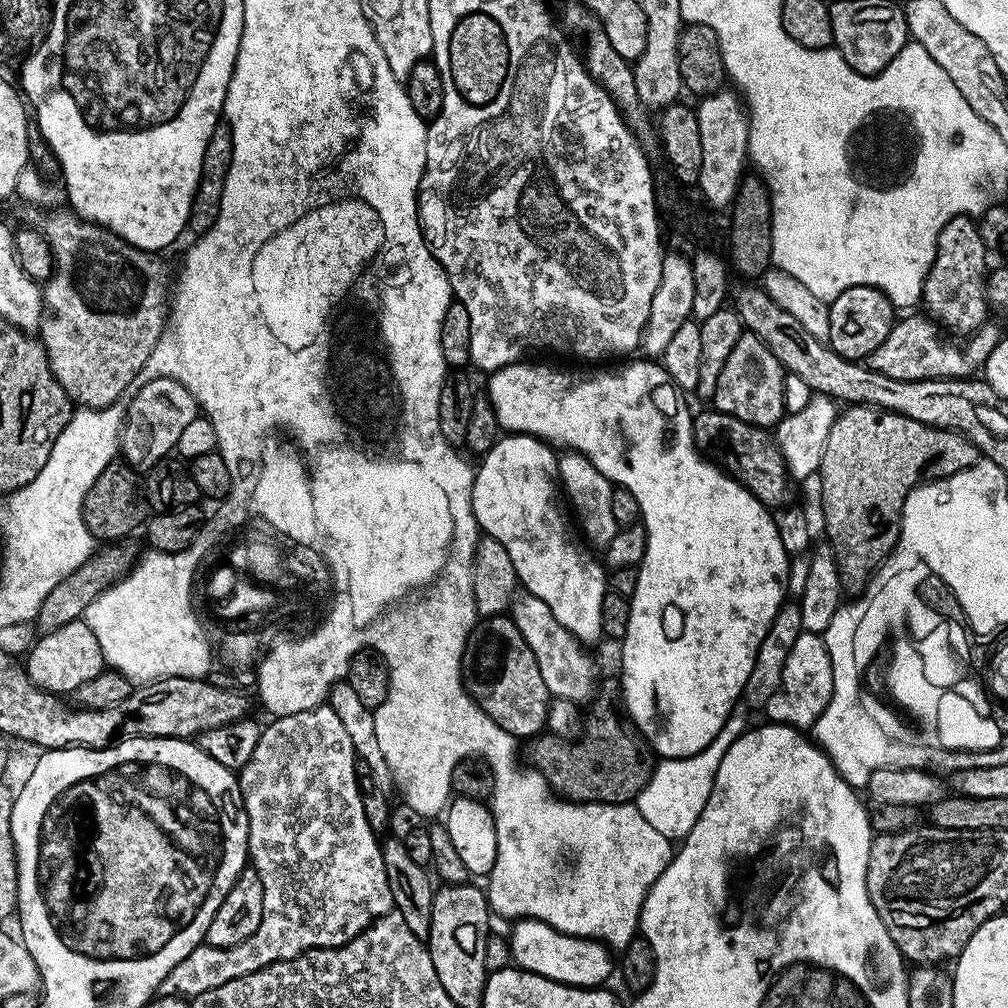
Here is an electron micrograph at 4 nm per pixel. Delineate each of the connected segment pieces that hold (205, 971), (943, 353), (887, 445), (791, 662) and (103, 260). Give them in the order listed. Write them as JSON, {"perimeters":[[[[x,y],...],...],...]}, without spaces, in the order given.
{"perimeters":[[[[321,706],[302,713],[290,714],[286,717],[275,717],[273,724],[264,724],[258,746],[254,748],[254,754],[250,754],[250,762],[246,762],[244,768],[239,769],[238,779],[240,793],[244,795],[244,809],[248,815],[248,854],[251,867],[255,868],[258,878],[264,883],[264,901],[262,902],[262,922],[246,942],[238,942],[238,946],[229,948],[212,948],[209,944],[201,943],[199,948],[194,949],[170,974],[166,974],[164,981],[160,983],[159,995],[179,996],[191,998],[198,994],[206,994],[206,990],[214,990],[218,986],[226,986],[234,978],[242,978],[246,974],[254,974],[266,966],[270,966],[279,960],[293,960],[295,956],[301,956],[311,948],[340,948],[348,944],[360,932],[365,932],[372,927],[373,922],[393,911],[392,899],[390,898],[390,882],[386,882],[386,866],[382,866],[382,854],[380,853],[381,841],[377,833],[373,832],[370,822],[366,822],[366,810],[362,810],[362,798],[358,790],[358,777],[356,765],[358,757],[354,746],[351,745],[350,737],[342,726],[338,714],[329,706]]],[[[908,314],[905,318],[897,319],[892,325],[890,334],[886,334],[886,342],[882,342],[882,346],[878,346],[878,350],[874,350],[866,357],[867,363],[874,371],[888,375],[890,378],[900,380],[924,380],[924,379],[956,379],[971,377],[973,374],[979,373],[983,369],[984,363],[990,356],[990,352],[998,346],[1002,337],[1002,331],[993,322],[985,322],[984,325],[973,332],[971,336],[963,341],[964,344],[959,348],[956,344],[951,344],[947,340],[949,337],[942,331],[937,321],[929,318],[927,315],[919,314],[920,316],[912,316],[916,314]]],[[[858,404],[845,407],[837,415],[834,426],[830,426],[830,438],[826,438],[826,454],[822,454],[818,473],[821,479],[820,508],[824,511],[824,528],[828,531],[826,540],[832,545],[840,586],[849,597],[856,598],[864,592],[873,572],[896,548],[900,537],[900,518],[904,514],[904,499],[912,489],[921,482],[958,474],[975,464],[977,459],[977,448],[964,435],[928,427],[900,413]]],[[[803,631],[798,642],[794,642],[790,649],[790,658],[786,658],[782,682],[774,698],[770,698],[766,709],[767,719],[774,724],[788,724],[791,728],[811,729],[825,712],[835,685],[830,654],[824,645],[823,635],[819,632]]],[[[71,210],[50,213],[49,216],[45,218],[44,224],[42,223],[42,231],[53,256],[56,257],[56,265],[52,268],[52,277],[43,281],[42,284],[44,307],[48,315],[42,324],[42,333],[44,332],[44,336],[42,335],[42,343],[48,355],[50,370],[54,374],[54,378],[58,378],[62,390],[66,390],[66,394],[72,399],[73,405],[79,406],[80,408],[109,408],[109,406],[117,403],[117,401],[121,399],[120,395],[122,395],[124,391],[129,391],[129,389],[132,388],[132,383],[138,374],[138,370],[142,370],[142,366],[146,366],[146,358],[150,358],[150,350],[154,350],[158,338],[165,330],[166,321],[170,316],[168,268],[159,260],[161,257],[157,255],[157,253],[135,248],[135,246],[123,240],[118,234],[114,234],[102,226],[84,220]]]]}

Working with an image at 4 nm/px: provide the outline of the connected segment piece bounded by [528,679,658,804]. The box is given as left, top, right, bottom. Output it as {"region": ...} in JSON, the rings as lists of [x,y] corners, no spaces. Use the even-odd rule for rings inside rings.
{"region":[[[612,680],[599,685],[594,700],[596,709],[583,717],[579,739],[573,742],[541,734],[529,743],[531,767],[539,770],[555,795],[565,800],[578,804],[627,804],[636,800],[655,772],[658,760],[644,735],[632,726],[624,729],[625,721],[622,716],[620,721],[619,714],[612,709],[612,699],[618,696],[617,681]]]}

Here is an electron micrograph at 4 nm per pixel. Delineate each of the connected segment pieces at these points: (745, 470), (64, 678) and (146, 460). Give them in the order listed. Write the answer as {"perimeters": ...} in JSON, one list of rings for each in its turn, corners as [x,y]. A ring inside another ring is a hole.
{"perimeters":[[[[697,411],[692,418],[692,433],[697,448],[713,464],[723,468],[746,490],[750,490],[750,494],[754,494],[758,502],[762,502],[769,510],[783,509],[789,503],[790,477],[775,435],[769,429],[747,424],[725,412],[707,411]]],[[[84,618],[75,620],[74,622],[66,622],[66,626],[58,626],[58,630],[54,630],[53,632],[43,633],[26,653],[26,671],[29,678],[31,678],[31,680],[33,680],[42,690],[57,694],[70,694],[74,690],[78,690],[78,686],[82,686],[82,682],[90,682],[90,678],[98,678],[98,674],[105,671],[105,668],[106,665],[104,663],[104,655],[102,654],[102,646],[98,646],[98,638],[94,638],[94,630],[90,630],[88,621]]],[[[163,376],[157,380],[150,381],[149,384],[144,384],[142,387],[135,389],[134,395],[136,397],[130,402],[127,401],[126,404],[124,431],[120,434],[118,448],[122,453],[123,459],[131,464],[133,468],[148,470],[159,460],[165,459],[175,449],[178,438],[182,435],[182,429],[189,422],[194,422],[194,418],[198,414],[198,405],[190,394],[190,390],[186,390],[186,386],[182,386],[170,376]]]]}

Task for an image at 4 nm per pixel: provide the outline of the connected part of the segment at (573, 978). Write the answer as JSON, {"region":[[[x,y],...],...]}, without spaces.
{"region":[[[528,917],[515,921],[512,928],[512,936],[509,935],[508,938],[512,959],[517,967],[523,968],[526,972],[578,988],[603,987],[611,974],[613,976],[615,973],[616,962],[613,953],[603,941],[567,935],[543,920]]]}

